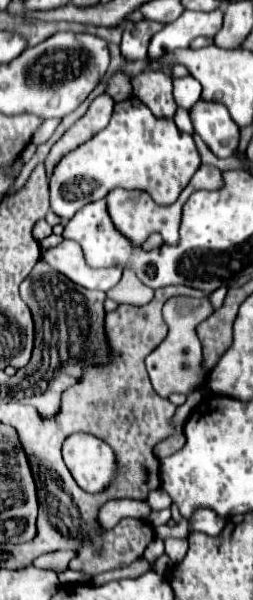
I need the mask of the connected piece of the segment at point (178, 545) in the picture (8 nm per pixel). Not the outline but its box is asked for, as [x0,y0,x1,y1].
[165,538,187,564]

